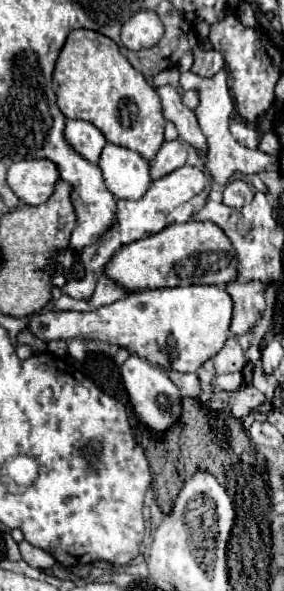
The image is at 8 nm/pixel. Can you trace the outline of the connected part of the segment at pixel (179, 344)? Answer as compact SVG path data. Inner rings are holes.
M189 285L189 287L161 287L127 295L111 305L103 305L89 313L77 311L43 311L33 315L27 329L49 343L53 339L89 339L107 341L127 347L141 359L153 365L189 373L197 371L225 345L229 337L233 301L219 285Z

